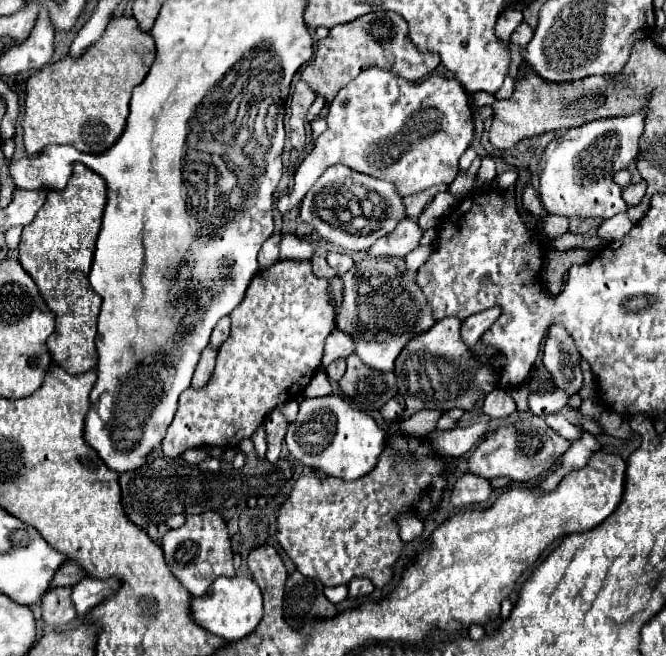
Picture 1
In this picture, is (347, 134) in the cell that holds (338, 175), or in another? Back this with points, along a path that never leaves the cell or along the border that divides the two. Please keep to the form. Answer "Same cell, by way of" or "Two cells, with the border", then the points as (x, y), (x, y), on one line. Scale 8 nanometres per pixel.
Two cells, with the border (299, 207), (306, 193), (312, 188), (312, 185), (316, 184), (322, 173), (334, 165), (345, 165), (354, 171), (390, 182), (392, 185)

